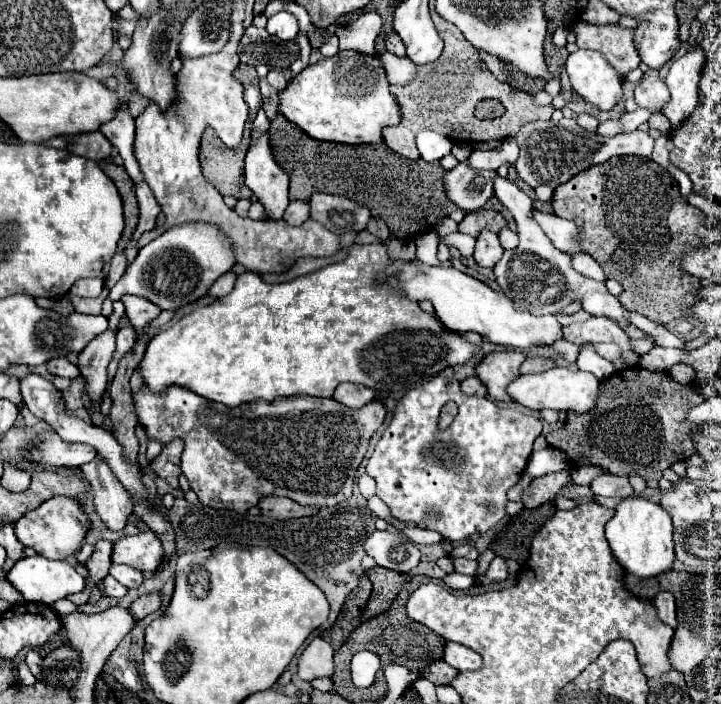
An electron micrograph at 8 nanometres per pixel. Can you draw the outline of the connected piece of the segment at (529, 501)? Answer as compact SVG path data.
M569 470L563 472L553 472L541 478L535 478L521 496L521 502L525 504L525 508L537 508L549 500L553 500L557 496L557 492L567 484L569 480Z

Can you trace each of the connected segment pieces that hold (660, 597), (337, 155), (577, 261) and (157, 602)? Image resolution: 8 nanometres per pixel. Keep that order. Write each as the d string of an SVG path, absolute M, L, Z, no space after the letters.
M659 592L655 598L655 608L657 608L657 616L669 624L669 626L677 626L677 616L675 616L675 598L671 592Z
M277 114L275 120L271 120L271 136L269 138L271 138L271 148L273 148L275 162L291 178L291 184L289 184L289 198L291 200L307 202L313 192L327 192L327 194L345 196L349 200L355 200L359 206L369 208L373 218L381 218L389 226L391 238L411 240L417 234L429 232L431 224L427 222L427 216L429 216L433 198L439 202L443 216L449 216L456 209L456 206L453 206L449 199L445 198L443 182L441 182L443 176L445 176L445 170L441 168L439 162L425 162L425 160L403 158L403 156L391 152L385 146L385 142L355 146L347 144L343 146L343 144L335 142L317 142L317 140L309 138L299 126L295 126L287 118L283 118L281 114Z
M575 254L575 256L571 256L571 266L579 274L583 274L587 278L593 278L593 280L599 280L599 282L607 280L605 274L603 274L603 270L599 268L599 264L589 254Z
M157 592L143 594L143 596L139 596L139 598L131 604L131 612L133 612L133 616L135 616L137 620L141 620L141 618L153 614L153 612L157 612L159 608L161 608L161 596L159 596Z

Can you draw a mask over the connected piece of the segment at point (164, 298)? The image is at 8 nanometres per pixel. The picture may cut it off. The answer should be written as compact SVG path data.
M179 224L177 228L171 228L151 240L137 252L135 260L127 266L125 274L111 288L109 298L121 300L121 296L125 294L135 294L153 302L161 310L177 310L185 304L197 302L207 294L207 290L219 276L223 276L235 266L235 252L231 246L233 244L219 230L219 226L215 228L215 224Z

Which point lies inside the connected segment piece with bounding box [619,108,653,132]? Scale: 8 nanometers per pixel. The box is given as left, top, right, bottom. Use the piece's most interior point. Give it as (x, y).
(631, 120)

